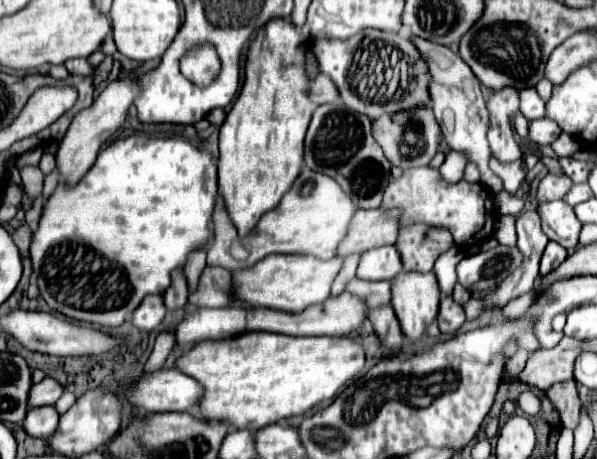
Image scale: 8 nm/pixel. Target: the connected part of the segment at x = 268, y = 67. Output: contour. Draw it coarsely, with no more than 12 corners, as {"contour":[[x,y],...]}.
{"contour":[[270,20],[220,128],[246,238],[304,166],[306,42]]}

